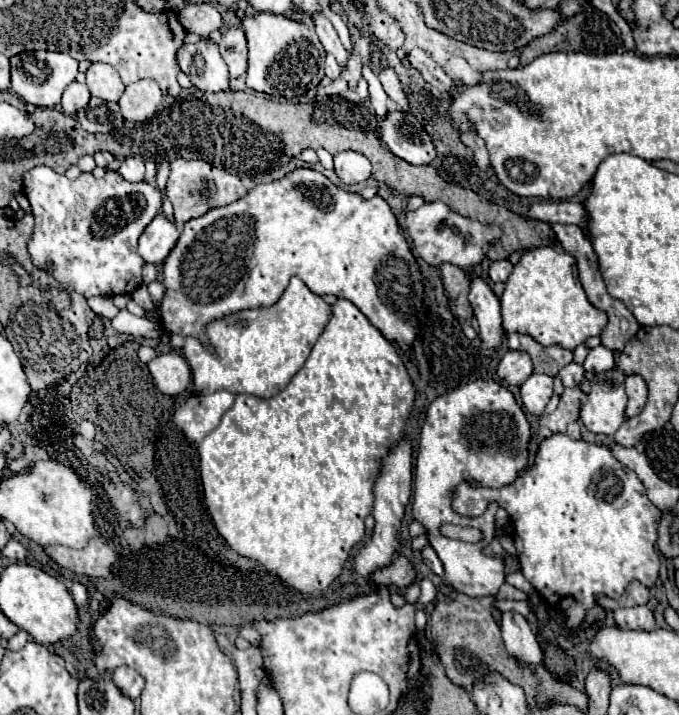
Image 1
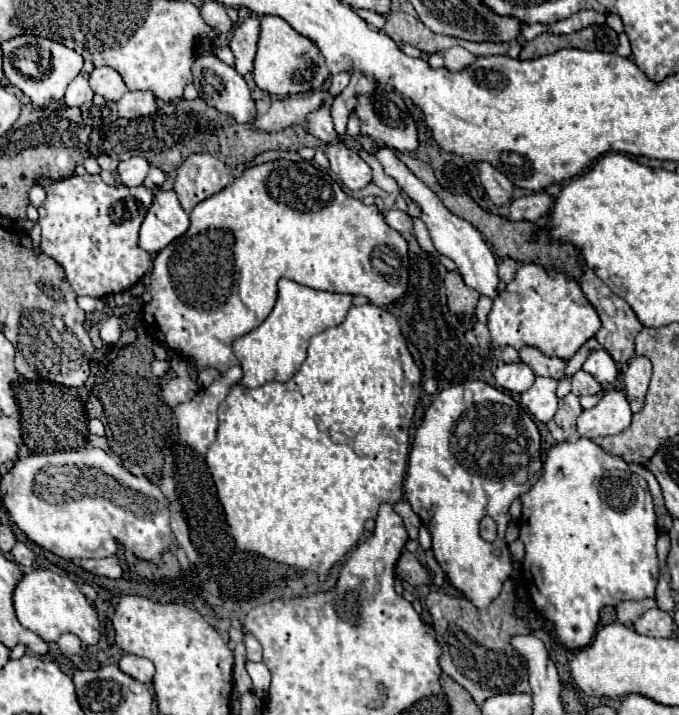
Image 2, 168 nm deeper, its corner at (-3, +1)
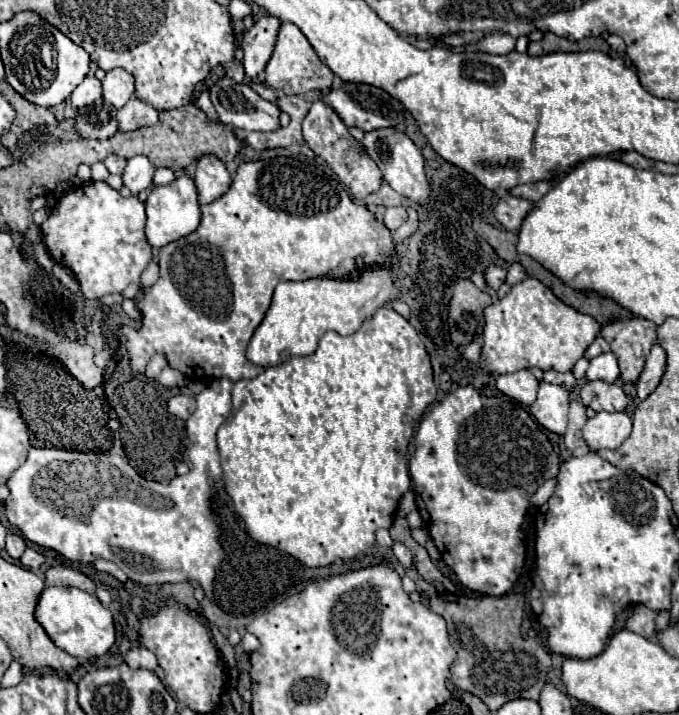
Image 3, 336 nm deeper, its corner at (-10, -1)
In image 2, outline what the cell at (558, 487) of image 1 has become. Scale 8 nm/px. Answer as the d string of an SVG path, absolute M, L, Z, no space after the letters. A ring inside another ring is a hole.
M579 438L577 442L555 444L543 462L543 474L537 478L537 484L519 498L523 504L519 540L525 546L522 567L529 580L529 592L535 608L555 624L557 636L567 648L583 648L591 642L603 606L615 606L621 600L653 598L655 594L659 562L655 552L657 526L653 498L641 476L639 482L631 478L631 470L621 458L611 456L587 438ZM605 472L609 472L609 480L603 480ZM601 494L609 494L609 502Z

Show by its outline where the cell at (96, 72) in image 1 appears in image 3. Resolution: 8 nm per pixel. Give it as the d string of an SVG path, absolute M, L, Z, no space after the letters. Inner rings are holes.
M114 68L106 72L102 86L104 86L104 102L112 104L114 108L122 108L134 94L134 78L124 68Z

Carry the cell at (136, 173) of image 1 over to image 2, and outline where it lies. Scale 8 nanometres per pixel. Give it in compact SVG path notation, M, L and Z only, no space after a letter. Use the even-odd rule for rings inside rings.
M129 158L119 164L119 178L125 186L143 184L147 172L149 172L149 162L145 158Z

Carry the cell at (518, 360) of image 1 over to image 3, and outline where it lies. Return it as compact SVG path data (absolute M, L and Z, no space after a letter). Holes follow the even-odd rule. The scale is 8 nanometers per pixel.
M518 370L514 374L502 374L496 380L496 388L508 398L530 406L536 400L538 380L530 370Z

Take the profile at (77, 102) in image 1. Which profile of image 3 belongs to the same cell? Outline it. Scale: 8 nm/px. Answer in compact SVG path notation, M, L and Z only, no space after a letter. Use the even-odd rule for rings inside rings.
M90 74L72 92L72 106L82 108L82 106L88 106L88 104L92 104L94 100L100 100L100 98L102 98L102 84L96 76Z

